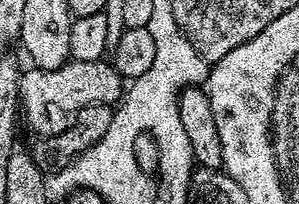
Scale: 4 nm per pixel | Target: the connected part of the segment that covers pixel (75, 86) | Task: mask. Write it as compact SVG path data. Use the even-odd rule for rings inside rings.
M68 60L61 68L41 70L27 68L22 71L19 80L19 100L21 114L31 125L35 134L47 140L54 140L62 132L66 116L74 116L81 108L89 108L89 104L106 102L115 104L125 93L125 79L118 74L110 61L76 62Z

